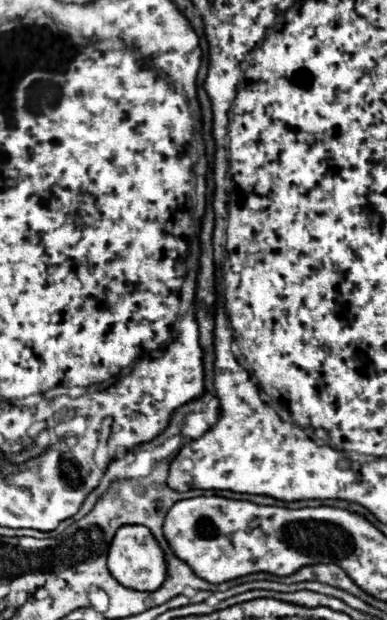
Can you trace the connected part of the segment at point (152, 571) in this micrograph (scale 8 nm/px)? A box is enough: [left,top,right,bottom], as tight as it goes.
[108,525,166,591]

